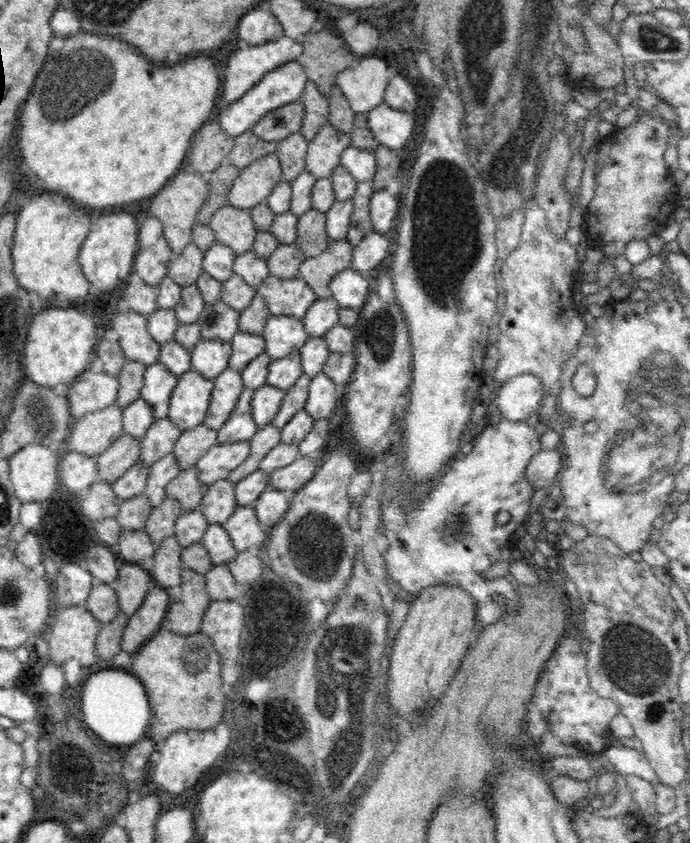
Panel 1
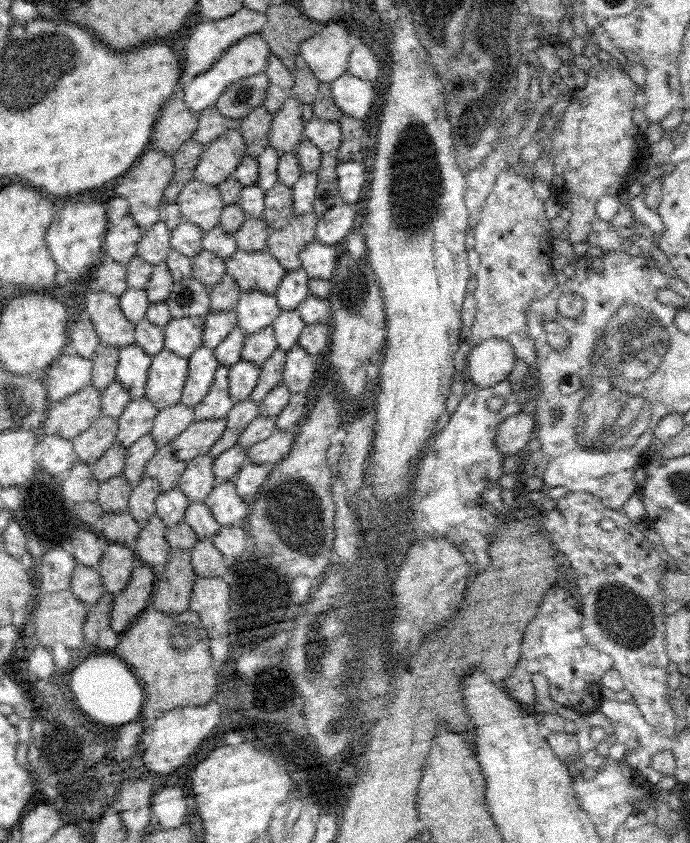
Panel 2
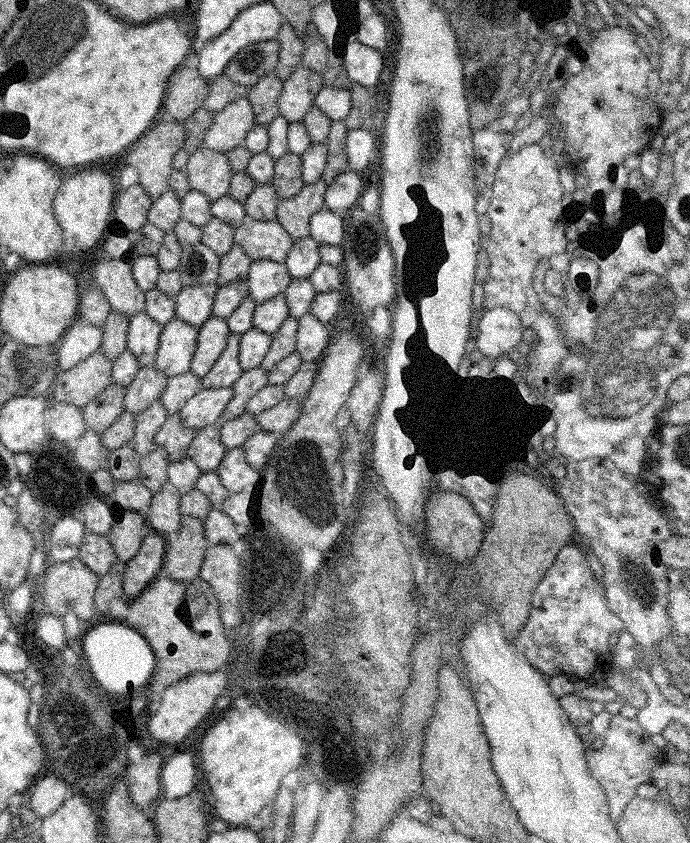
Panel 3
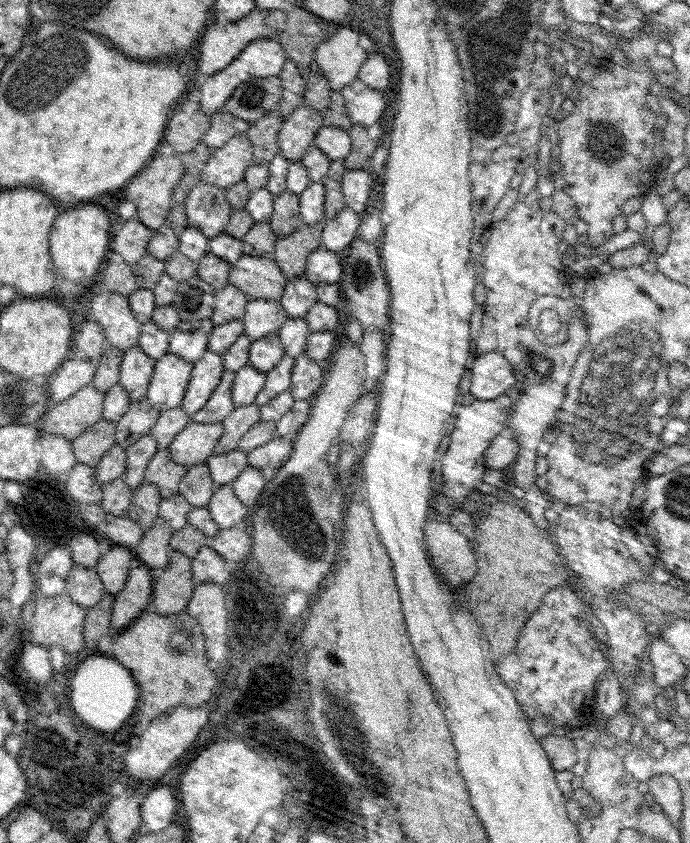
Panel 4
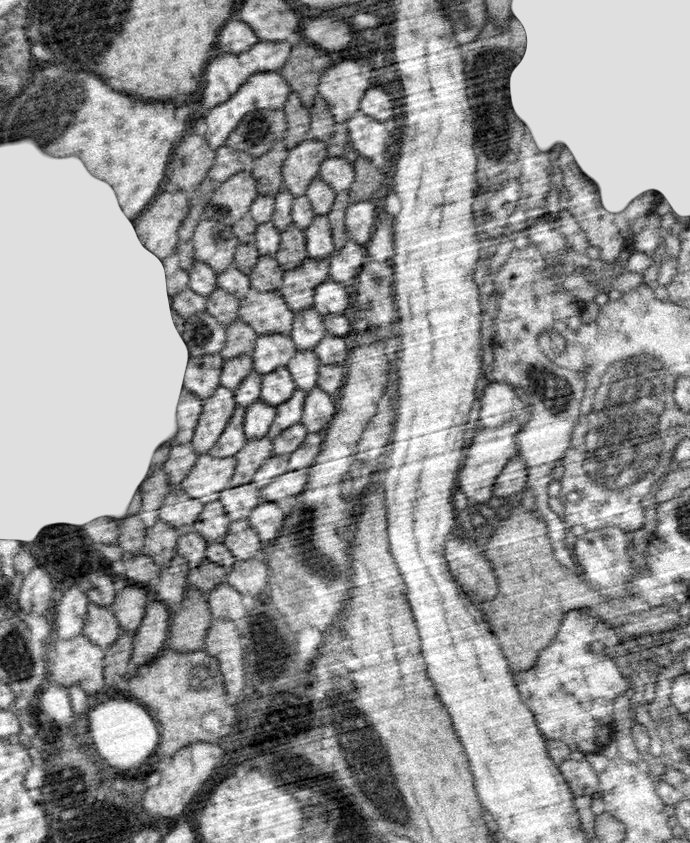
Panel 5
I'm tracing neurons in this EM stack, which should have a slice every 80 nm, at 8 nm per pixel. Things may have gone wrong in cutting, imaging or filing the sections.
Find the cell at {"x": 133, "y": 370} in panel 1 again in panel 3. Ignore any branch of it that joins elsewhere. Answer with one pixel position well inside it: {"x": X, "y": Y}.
{"x": 115, "y": 343}

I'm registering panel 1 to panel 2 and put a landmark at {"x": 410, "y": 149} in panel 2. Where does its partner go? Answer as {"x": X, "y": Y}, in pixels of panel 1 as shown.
{"x": 442, "y": 184}

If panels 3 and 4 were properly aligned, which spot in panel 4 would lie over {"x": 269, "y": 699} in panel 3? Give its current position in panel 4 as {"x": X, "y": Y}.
{"x": 254, "y": 734}

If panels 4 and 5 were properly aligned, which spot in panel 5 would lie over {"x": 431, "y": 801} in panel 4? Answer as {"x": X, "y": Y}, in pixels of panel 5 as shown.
{"x": 454, "y": 828}

